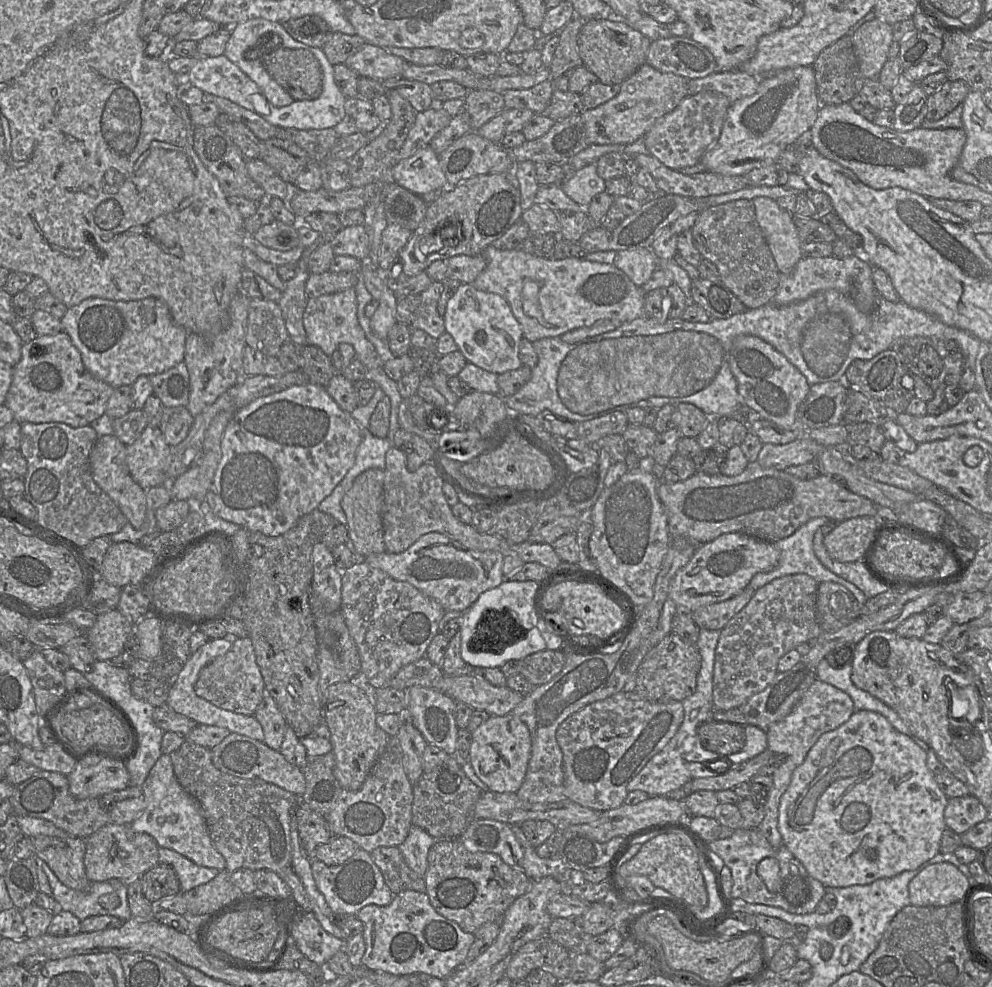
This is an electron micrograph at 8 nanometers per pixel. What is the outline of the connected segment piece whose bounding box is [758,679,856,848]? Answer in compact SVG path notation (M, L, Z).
M816 679L792 712L768 728L767 749L773 754L786 756L786 761L772 774L773 786L764 802L764 818L758 827L772 847L778 848L783 845L783 839L778 830L779 804L781 796L790 784L794 770L804 762L809 750L820 736L840 727L855 711L854 702L847 693Z

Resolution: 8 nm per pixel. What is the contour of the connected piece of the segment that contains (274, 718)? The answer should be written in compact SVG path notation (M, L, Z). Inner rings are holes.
M268 693L263 696L253 716L262 726L263 742L271 749L280 751L287 723L275 700Z

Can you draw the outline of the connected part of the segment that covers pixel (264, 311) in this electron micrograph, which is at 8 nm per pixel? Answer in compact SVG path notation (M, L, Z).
M263 298L251 299L245 335L246 346L258 350L264 355L277 357L281 346L287 340L289 340L289 334L286 329L279 302L277 303Z

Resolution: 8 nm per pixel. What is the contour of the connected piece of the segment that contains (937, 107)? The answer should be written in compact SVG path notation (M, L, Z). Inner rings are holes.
M947 80L933 95L928 96L925 119L929 121L942 119L964 102L970 91L970 87L962 80Z

